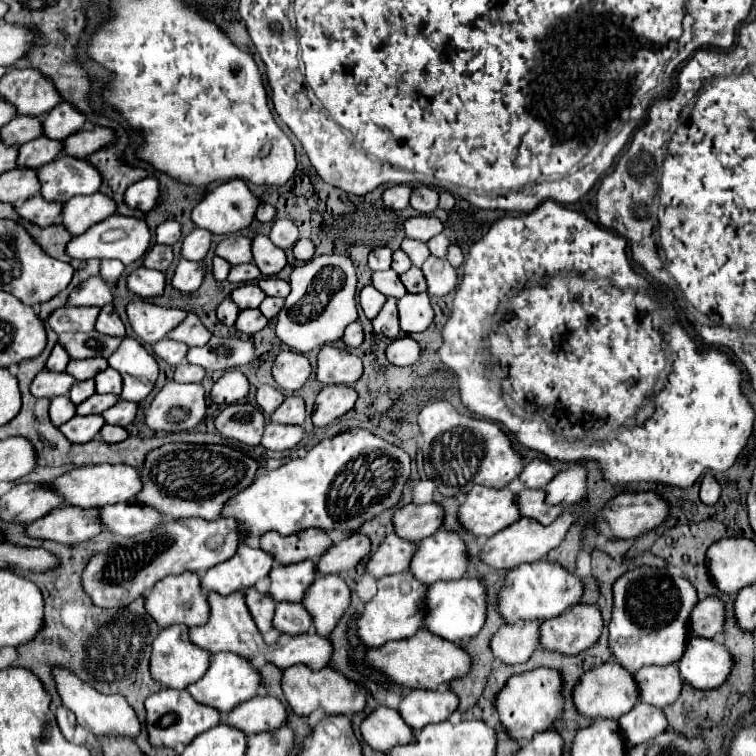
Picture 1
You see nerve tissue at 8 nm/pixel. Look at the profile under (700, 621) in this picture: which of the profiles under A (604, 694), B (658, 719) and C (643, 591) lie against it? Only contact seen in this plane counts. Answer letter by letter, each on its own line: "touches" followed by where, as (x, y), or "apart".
A: apart
B: apart
C: touches (689, 615)

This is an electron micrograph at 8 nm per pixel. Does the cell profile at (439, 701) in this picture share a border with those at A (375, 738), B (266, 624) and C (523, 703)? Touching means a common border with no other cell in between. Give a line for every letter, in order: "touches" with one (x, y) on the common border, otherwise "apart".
A: touches (406, 722)
B: apart
C: apart

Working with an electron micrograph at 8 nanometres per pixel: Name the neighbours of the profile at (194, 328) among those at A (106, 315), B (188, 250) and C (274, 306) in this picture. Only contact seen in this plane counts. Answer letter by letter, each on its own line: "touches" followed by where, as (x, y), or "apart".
A: apart
B: apart
C: apart

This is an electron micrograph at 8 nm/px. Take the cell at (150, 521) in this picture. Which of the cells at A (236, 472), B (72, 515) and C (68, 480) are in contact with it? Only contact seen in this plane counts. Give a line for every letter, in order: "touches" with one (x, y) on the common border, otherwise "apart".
A: touches (153, 509)
B: touches (100, 518)
C: touches (118, 502)

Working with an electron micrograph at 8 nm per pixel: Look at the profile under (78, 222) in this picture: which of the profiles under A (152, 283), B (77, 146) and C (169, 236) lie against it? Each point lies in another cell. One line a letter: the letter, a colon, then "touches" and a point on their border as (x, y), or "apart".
A: apart
B: apart
C: apart

